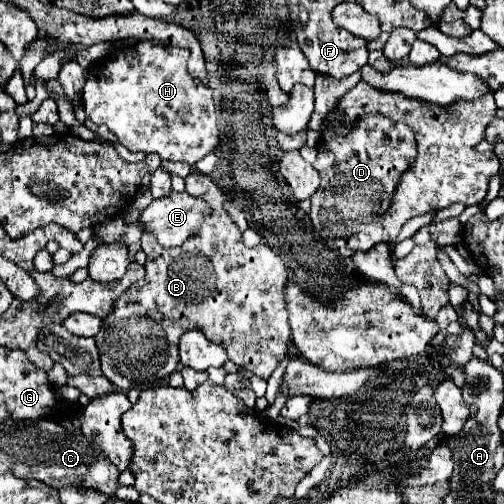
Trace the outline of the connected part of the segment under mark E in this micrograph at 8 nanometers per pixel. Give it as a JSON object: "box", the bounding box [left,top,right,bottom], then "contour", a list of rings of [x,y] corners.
{"box":[139,191,209,247],"contour":[[[173,191],[167,197],[155,199],[139,217],[145,231],[155,233],[163,247],[183,245],[195,235],[209,215],[209,205],[201,197]]]}

